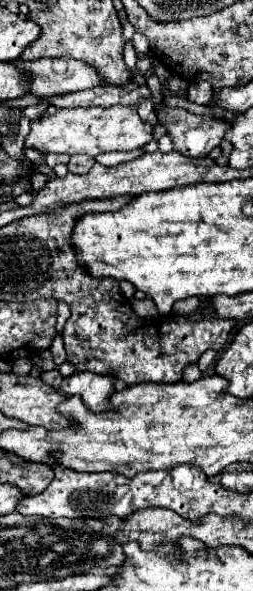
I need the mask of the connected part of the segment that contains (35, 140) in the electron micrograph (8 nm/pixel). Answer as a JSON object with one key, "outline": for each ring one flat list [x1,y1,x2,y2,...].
{"outline":[[61,108,55,114,45,114,31,120,31,132,25,138,25,146,41,154,87,154,97,156,103,152,129,152,143,148,153,140,153,128,145,124,135,108]]}

